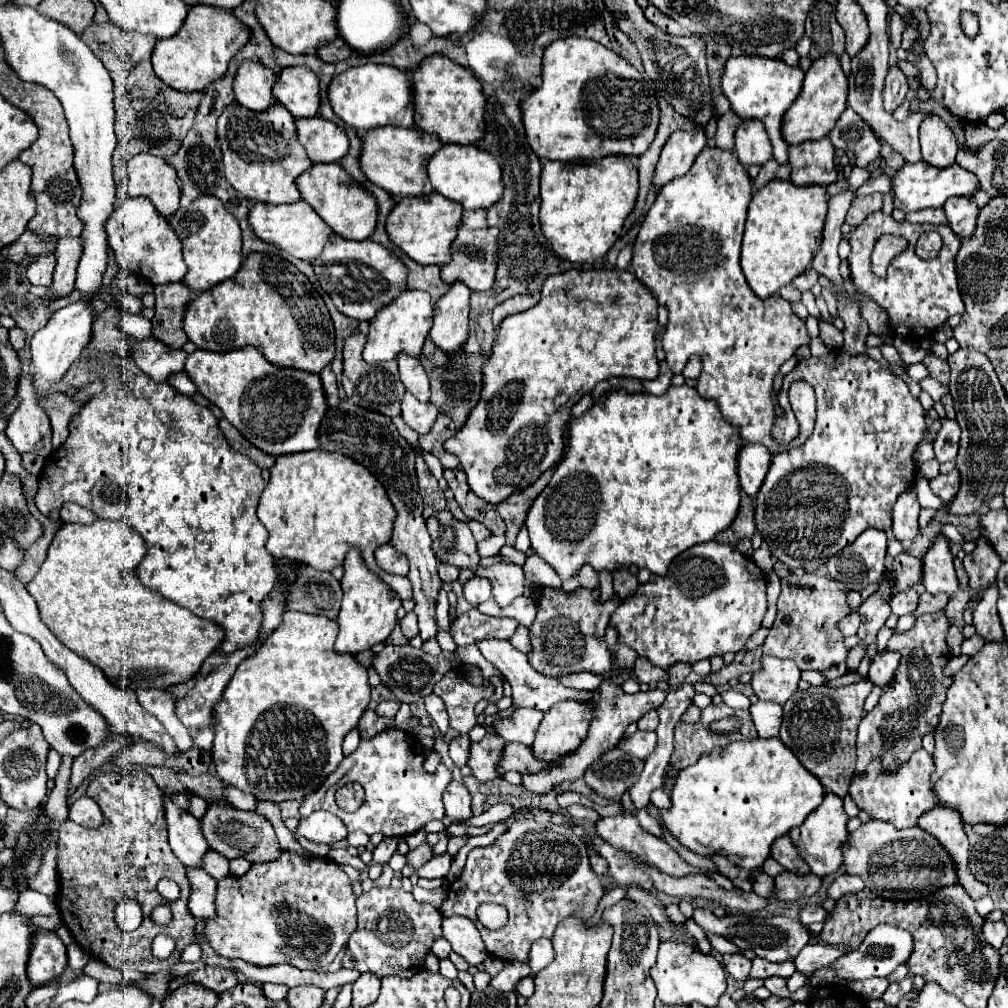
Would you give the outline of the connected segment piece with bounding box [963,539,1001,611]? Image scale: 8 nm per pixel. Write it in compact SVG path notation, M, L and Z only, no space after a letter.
M979 539L977 549L971 555L965 555L963 565L969 575L969 593L971 593L969 607L973 611L977 605L977 599L981 599L983 593L995 581L997 567L1001 565L1001 557L993 551L993 547L985 543L985 539Z

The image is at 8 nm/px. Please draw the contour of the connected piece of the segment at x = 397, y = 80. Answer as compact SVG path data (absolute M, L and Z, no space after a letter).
M367 63L359 67L349 67L347 71L333 77L327 89L327 97L335 115L359 133L367 133L369 129L383 125L413 125L413 99L409 79L403 71L391 65Z

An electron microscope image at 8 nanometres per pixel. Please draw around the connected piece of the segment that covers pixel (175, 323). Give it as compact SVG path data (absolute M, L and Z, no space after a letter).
M183 283L157 285L155 291L155 317L153 317L153 337L161 339L173 349L181 349L187 341L183 331L183 313L191 291Z

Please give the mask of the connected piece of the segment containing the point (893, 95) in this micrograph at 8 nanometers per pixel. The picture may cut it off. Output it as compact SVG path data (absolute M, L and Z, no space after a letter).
M891 67L885 79L885 89L883 89L883 99L885 99L885 111L893 113L907 97L909 85L907 77L901 73L899 67Z

